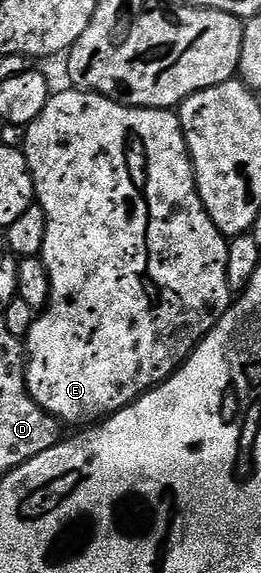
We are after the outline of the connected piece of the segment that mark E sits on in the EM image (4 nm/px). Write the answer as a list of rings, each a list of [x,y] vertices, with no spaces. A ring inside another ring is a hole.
[[[68,90],[58,95],[57,92],[50,94],[43,113],[39,113],[39,117],[35,117],[35,121],[23,131],[23,150],[31,169],[33,193],[46,214],[46,239],[39,257],[44,261],[49,274],[49,303],[34,318],[27,336],[25,380],[33,400],[62,424],[93,425],[123,410],[145,392],[161,386],[188,359],[209,330],[229,312],[231,292],[227,281],[227,253],[230,240],[221,234],[205,211],[197,192],[197,178],[193,172],[193,163],[189,160],[181,120],[172,110],[126,107],[124,103],[117,103],[105,95],[96,95],[94,91]]]

